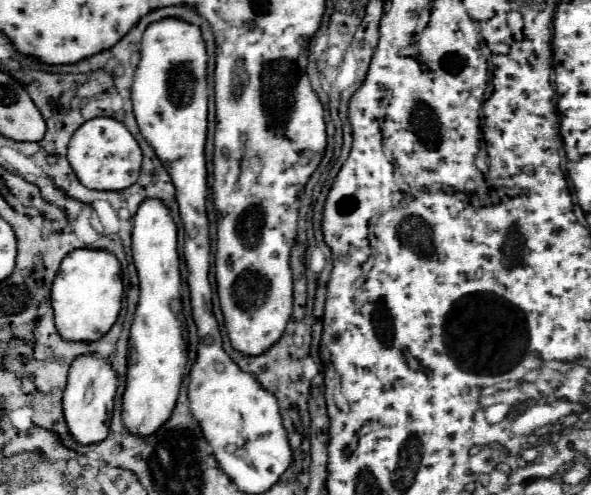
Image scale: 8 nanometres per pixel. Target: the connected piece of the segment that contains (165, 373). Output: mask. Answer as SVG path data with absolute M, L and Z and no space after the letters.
M144 200L132 222L132 256L140 278L140 300L130 328L132 356L128 356L126 390L122 396L122 422L130 430L130 434L142 434L144 438L148 438L150 434L154 434L154 430L158 430L158 426L162 426L162 422L166 422L166 418L170 418L176 406L188 360L188 336L184 330L184 314L180 304L180 258L176 250L176 224L172 222L168 208L160 200Z

